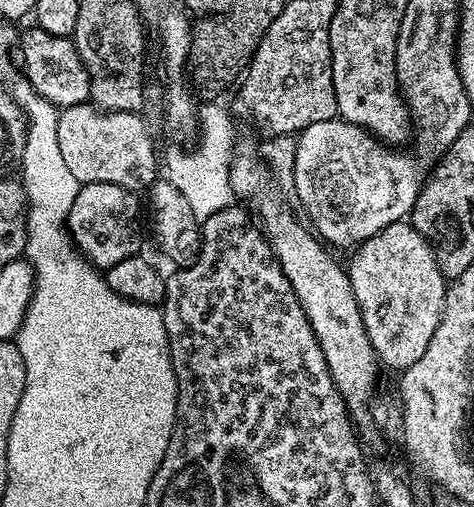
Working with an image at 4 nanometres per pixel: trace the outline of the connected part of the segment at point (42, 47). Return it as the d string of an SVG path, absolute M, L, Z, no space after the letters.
M30 26L30 29L23 31L20 36L20 68L25 72L31 86L60 110L85 104L90 100L88 70L73 39L48 34L42 28Z

